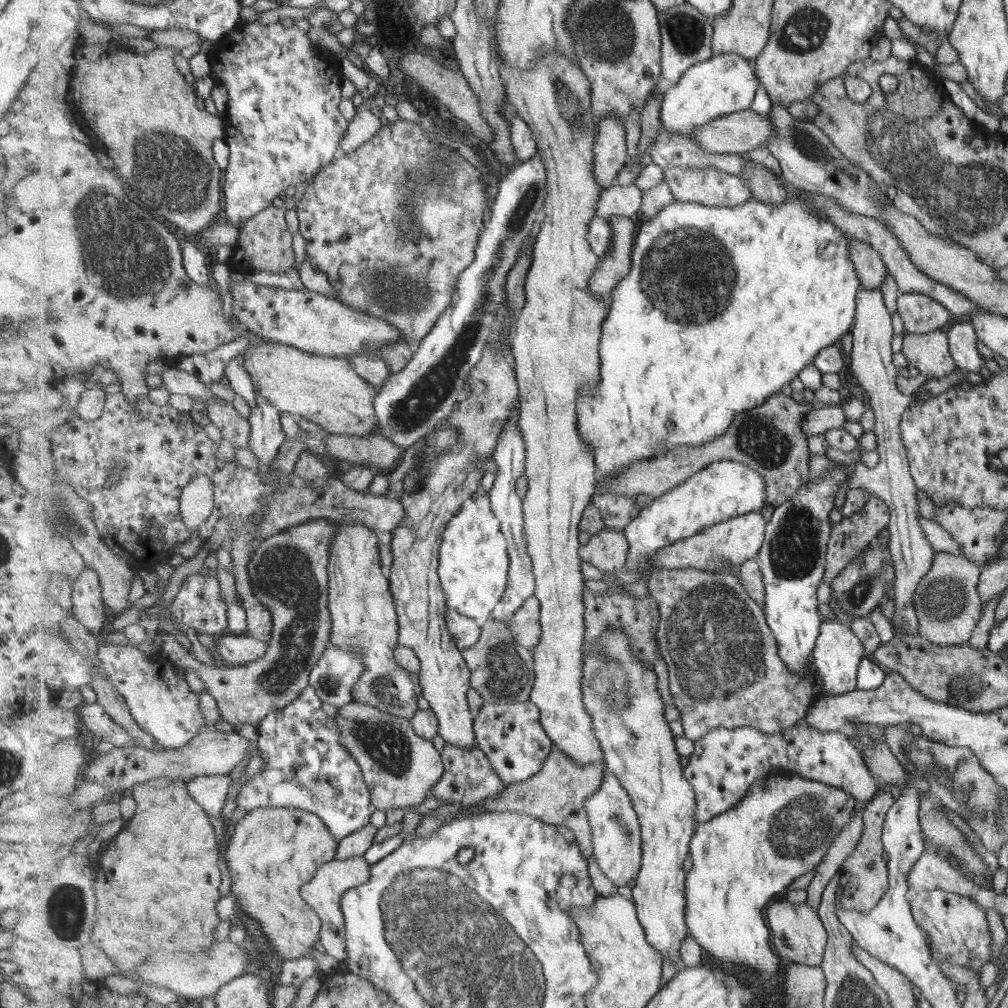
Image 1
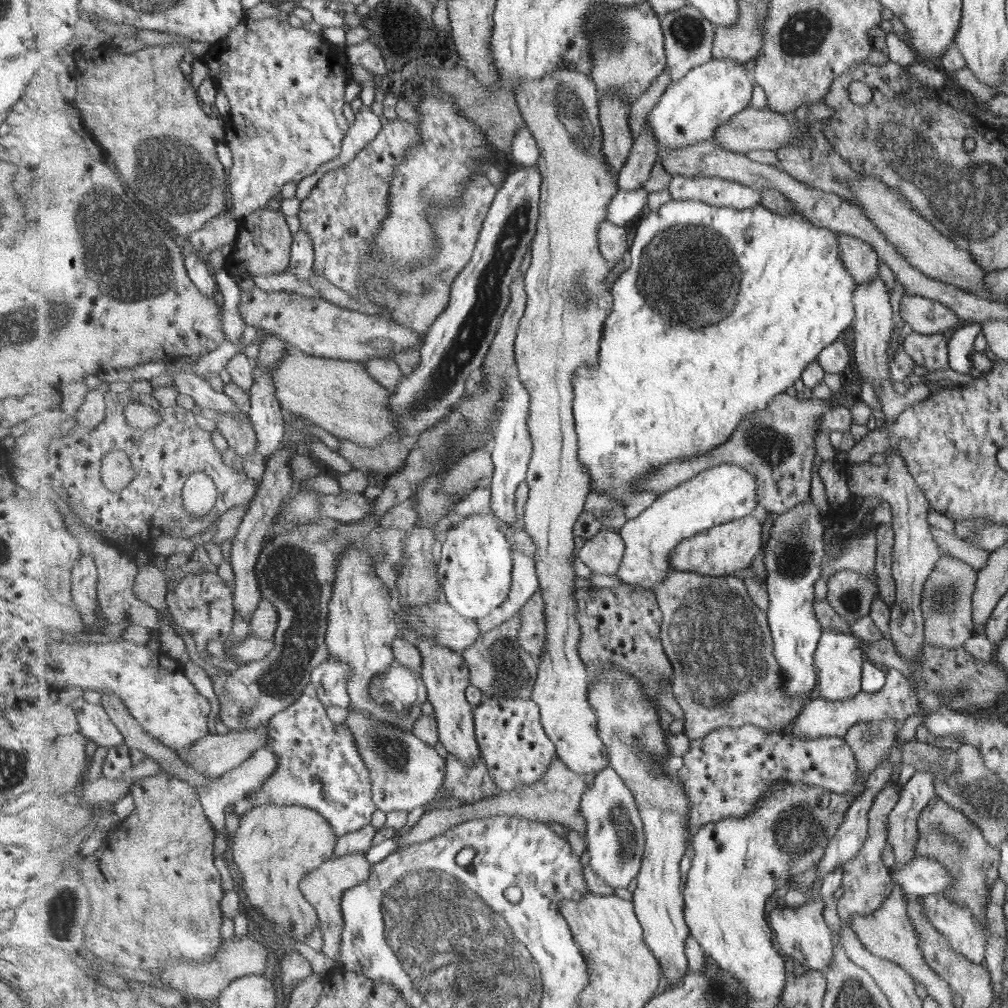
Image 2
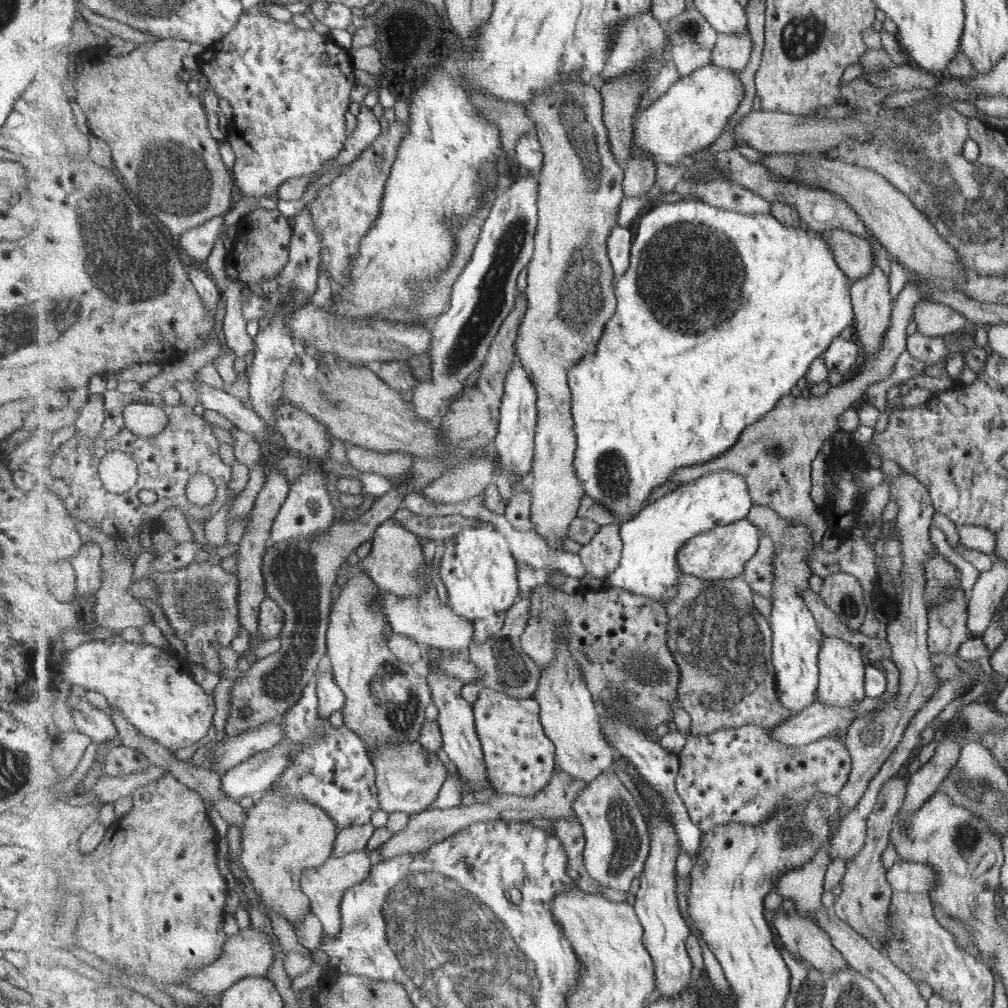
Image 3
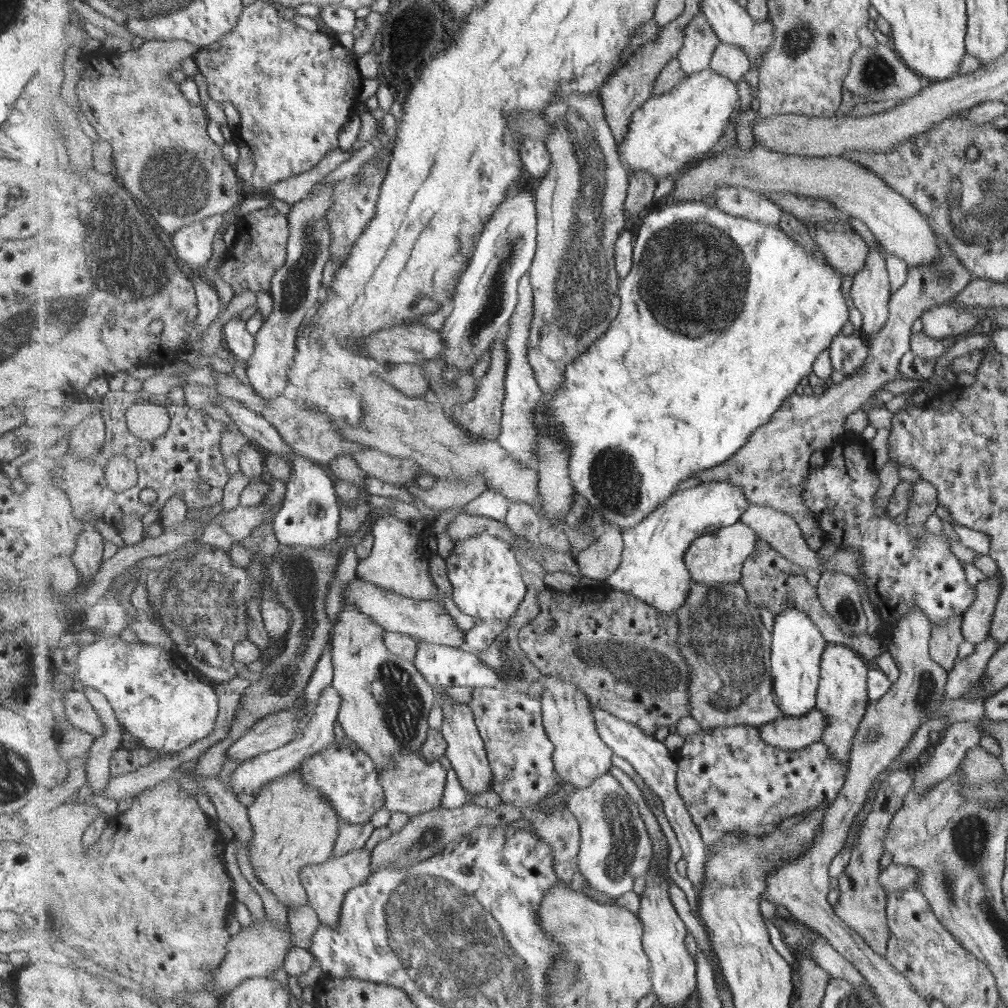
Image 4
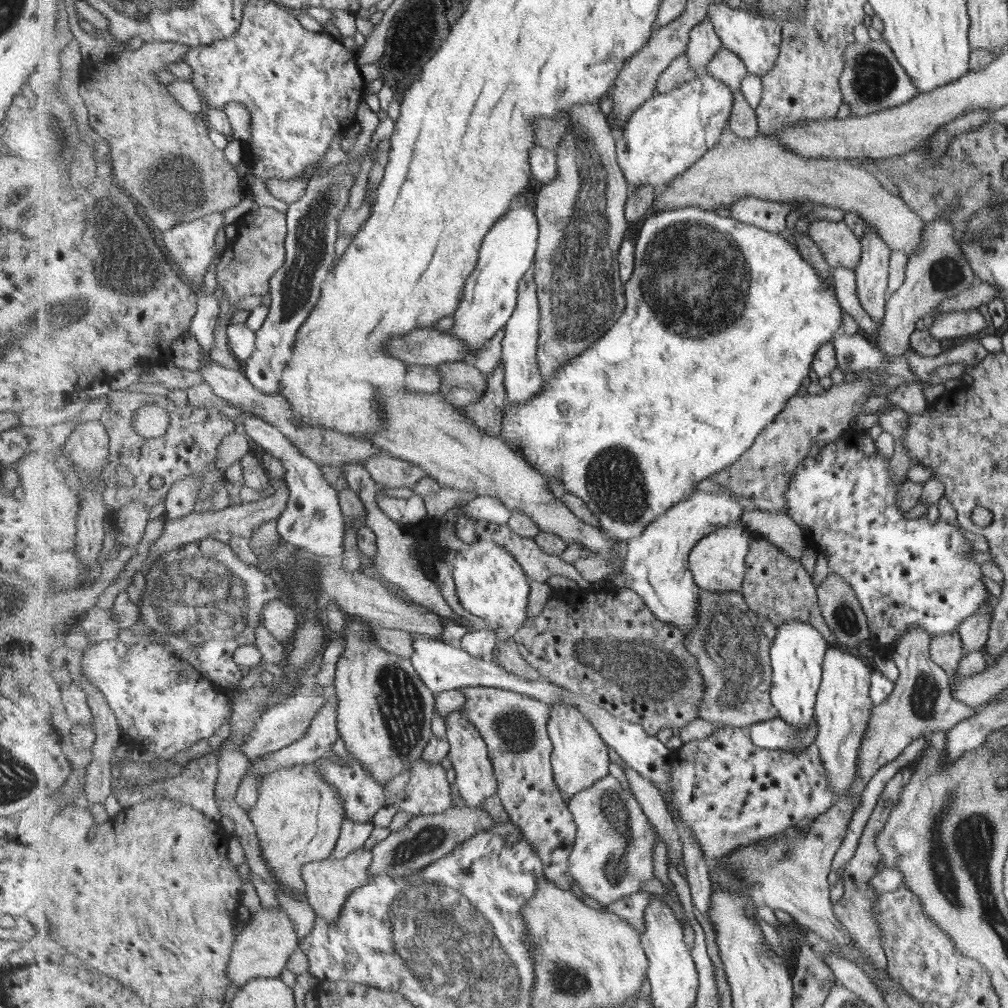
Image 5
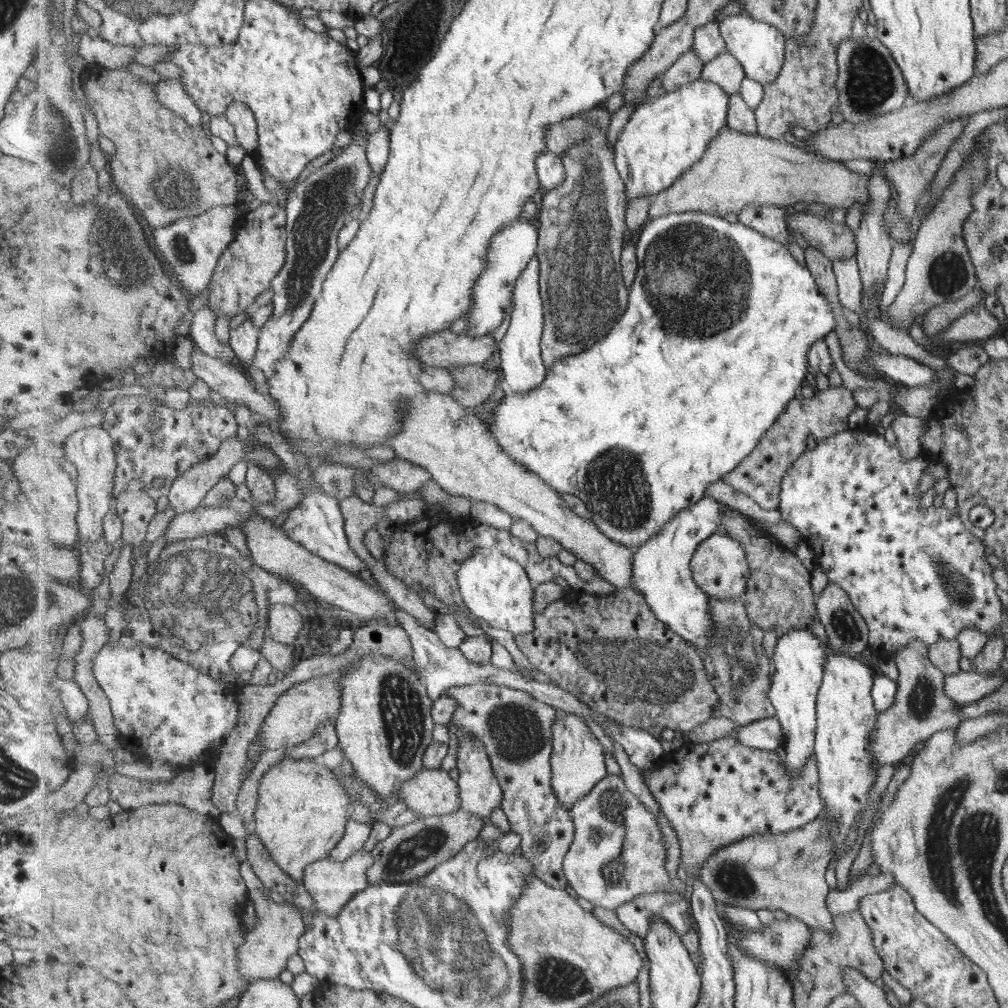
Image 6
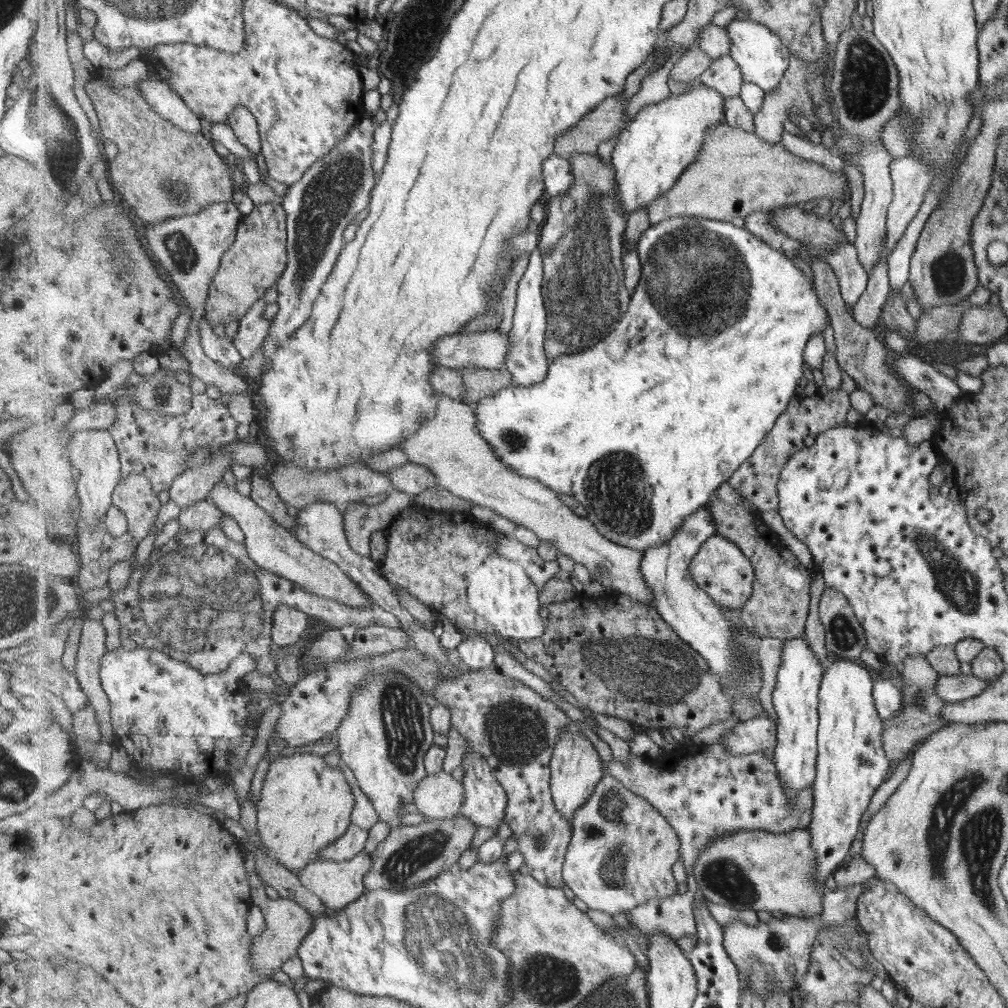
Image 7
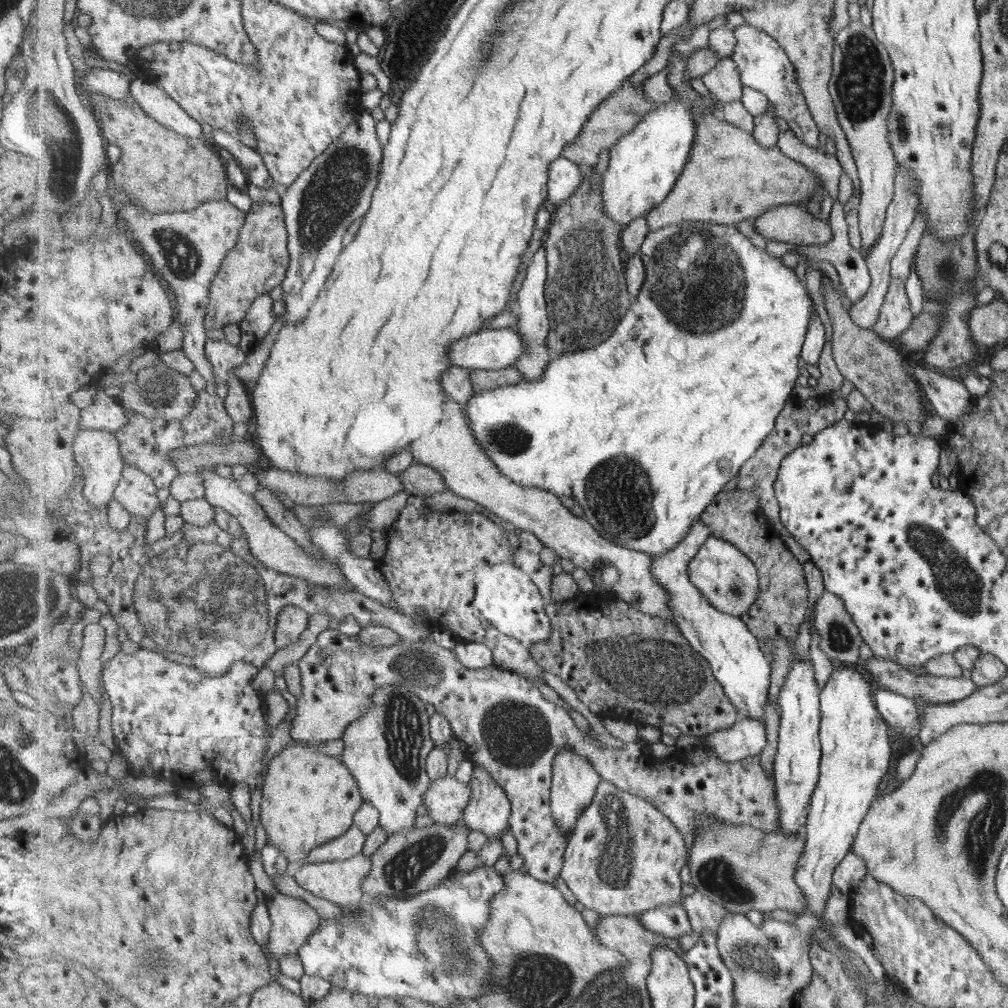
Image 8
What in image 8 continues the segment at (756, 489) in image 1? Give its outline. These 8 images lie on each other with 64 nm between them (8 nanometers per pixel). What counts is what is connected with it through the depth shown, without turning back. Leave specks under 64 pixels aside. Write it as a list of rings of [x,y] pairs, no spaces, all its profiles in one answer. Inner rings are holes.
[[[702,519],[695,522],[687,538],[667,554],[653,554],[652,573],[670,592],[670,609],[677,626],[689,639],[691,646],[705,657],[712,667],[716,679],[737,707],[740,717],[765,720],[765,706],[770,696],[772,665],[763,656],[762,641],[752,633],[747,623],[740,617],[717,610],[708,598],[692,583],[688,566],[700,552],[704,542],[712,537],[713,531]]]

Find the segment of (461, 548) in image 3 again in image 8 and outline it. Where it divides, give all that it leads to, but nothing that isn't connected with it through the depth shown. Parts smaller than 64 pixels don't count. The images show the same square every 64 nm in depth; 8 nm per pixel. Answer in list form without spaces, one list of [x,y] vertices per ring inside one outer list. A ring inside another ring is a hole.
[[[499,562],[486,569],[476,581],[475,604],[503,634],[525,642],[527,648],[533,648],[538,642],[546,642],[551,638],[554,630],[546,611],[548,601],[527,571],[515,563]]]

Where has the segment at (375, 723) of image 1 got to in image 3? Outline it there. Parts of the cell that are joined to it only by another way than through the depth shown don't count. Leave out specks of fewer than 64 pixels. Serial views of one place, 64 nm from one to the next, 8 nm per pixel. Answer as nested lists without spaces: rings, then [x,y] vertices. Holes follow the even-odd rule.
[[[410,740],[408,742],[380,742],[376,748],[370,748],[369,745],[369,752],[377,769],[376,783],[380,794],[381,808],[387,813],[409,812],[416,815],[426,811],[437,800],[437,796],[439,796],[439,792],[441,792],[441,788],[449,776],[445,764],[439,760],[437,753],[426,750],[419,740],[413,742]]]

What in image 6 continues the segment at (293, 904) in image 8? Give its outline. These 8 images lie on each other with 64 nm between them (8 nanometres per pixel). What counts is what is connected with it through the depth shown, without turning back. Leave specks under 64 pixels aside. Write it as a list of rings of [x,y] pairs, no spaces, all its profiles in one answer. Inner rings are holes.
[[[249,860],[241,862],[241,875],[248,884],[248,893],[255,900],[257,923],[245,934],[245,943],[239,947],[240,971],[251,980],[277,979],[288,966],[289,959],[299,953],[301,938],[306,934],[306,923],[297,908],[277,904],[267,898],[265,884],[256,876]]]

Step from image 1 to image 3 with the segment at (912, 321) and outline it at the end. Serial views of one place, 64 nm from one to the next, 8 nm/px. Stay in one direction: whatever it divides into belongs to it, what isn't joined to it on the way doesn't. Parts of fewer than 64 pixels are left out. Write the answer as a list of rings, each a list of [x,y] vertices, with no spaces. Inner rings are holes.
[[[929,299],[921,300],[914,306],[912,320],[916,323],[917,332],[926,337],[941,337],[957,332],[967,324],[964,315]]]

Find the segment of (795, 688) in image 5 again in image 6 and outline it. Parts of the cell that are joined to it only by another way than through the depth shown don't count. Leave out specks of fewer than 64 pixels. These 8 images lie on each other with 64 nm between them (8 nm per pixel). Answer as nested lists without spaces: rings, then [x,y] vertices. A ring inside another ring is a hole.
[[[796,628],[787,634],[779,637],[773,654],[774,673],[772,674],[772,686],[768,692],[773,706],[776,708],[776,717],[784,727],[784,744],[776,751],[780,758],[784,759],[785,766],[788,766],[790,774],[800,776],[810,758],[814,756],[816,749],[816,730],[818,727],[817,701],[821,685],[824,681],[824,666],[829,650],[827,646],[823,649],[821,642],[812,634],[809,629]]]

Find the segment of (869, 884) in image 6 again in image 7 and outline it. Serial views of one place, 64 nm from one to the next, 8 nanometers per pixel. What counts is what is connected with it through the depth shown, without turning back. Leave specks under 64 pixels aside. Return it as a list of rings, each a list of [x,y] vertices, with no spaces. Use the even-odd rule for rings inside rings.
[[[869,881],[865,883],[859,883],[855,886],[847,887],[847,888],[839,888],[837,891],[828,891],[824,898],[824,916],[821,918],[801,918],[801,917],[795,917],[795,916],[783,916],[783,917],[773,917],[769,922],[767,923],[760,923],[759,926],[753,926],[752,924],[741,922],[731,922],[731,924],[726,924],[724,926],[725,931],[725,940],[723,940],[723,945],[725,945],[725,951],[727,951],[727,955],[729,955],[729,958],[733,961],[733,964],[737,967],[740,980],[742,981],[742,988],[743,988],[743,982],[746,982],[748,978],[752,980],[752,988],[758,992],[758,994],[762,994],[762,996],[766,996],[770,990],[776,990],[776,992],[780,992],[780,990],[792,990],[798,982],[809,972],[810,962],[811,962],[811,948],[813,948],[813,942],[815,942],[815,938],[817,938],[817,934],[821,932],[823,929],[830,928],[833,924],[843,924],[843,922],[847,920],[852,920],[858,911],[858,902],[860,898],[863,896],[863,892],[867,890],[867,884],[869,884]]]

